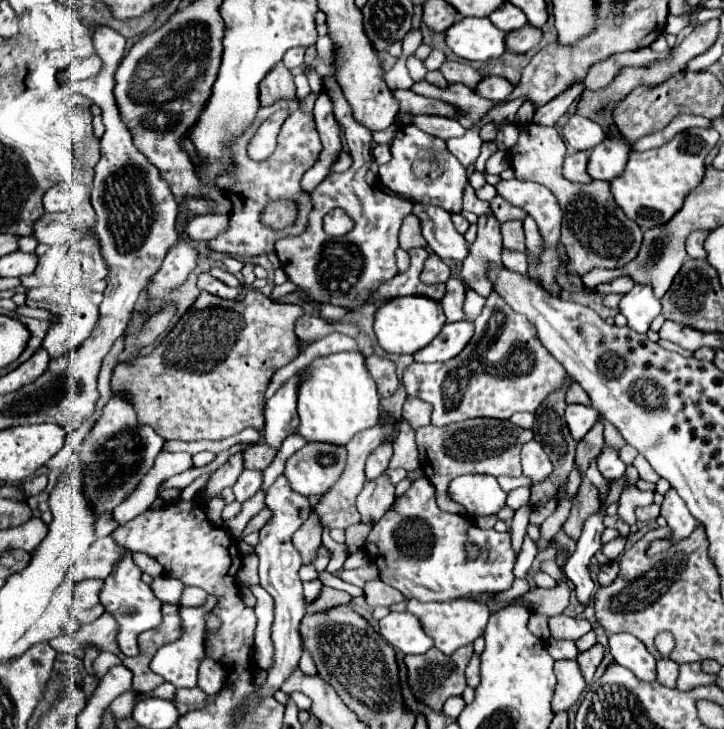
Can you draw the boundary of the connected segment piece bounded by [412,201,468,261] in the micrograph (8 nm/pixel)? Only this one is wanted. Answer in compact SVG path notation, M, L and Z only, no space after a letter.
M412 201L412 205L414 205L412 213L422 221L422 235L430 245L430 249L442 259L464 261L468 253L468 243L464 235L454 229L450 221L450 213L440 207L422 205L416 201Z

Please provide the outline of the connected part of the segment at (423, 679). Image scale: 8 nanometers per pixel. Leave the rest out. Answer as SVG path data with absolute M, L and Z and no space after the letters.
M464 645L452 655L444 655L438 649L434 649L434 647L428 653L422 653L422 655L406 655L404 661L406 661L406 667L408 667L408 681L410 681L412 691L418 697L418 701L430 705L434 711L440 711L448 697L462 695L462 691L466 687L464 669L466 669L472 653L474 653L474 647L472 645Z

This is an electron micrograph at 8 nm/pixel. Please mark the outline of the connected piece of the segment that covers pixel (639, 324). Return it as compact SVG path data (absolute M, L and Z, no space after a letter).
M636 285L620 299L620 313L628 319L628 327L636 333L648 333L650 323L660 315L660 301L650 293L650 287Z

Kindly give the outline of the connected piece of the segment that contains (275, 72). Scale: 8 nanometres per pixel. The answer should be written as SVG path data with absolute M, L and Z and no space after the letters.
M278 63L260 83L260 105L272 105L274 101L286 97L292 99L296 95L292 73L284 67L284 63Z

